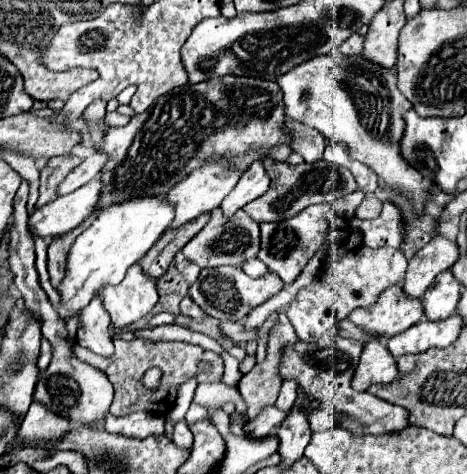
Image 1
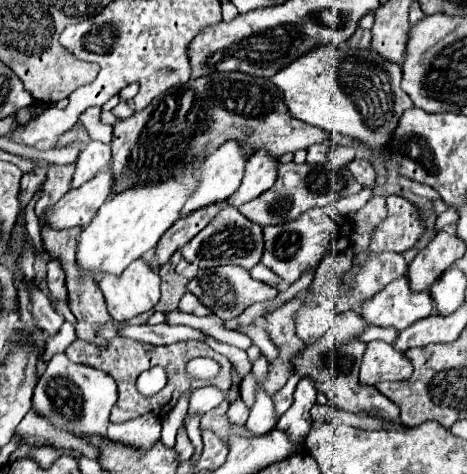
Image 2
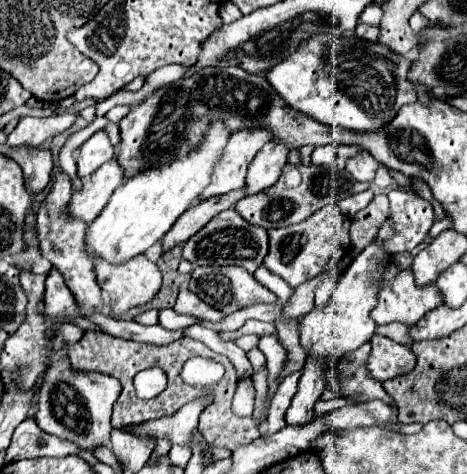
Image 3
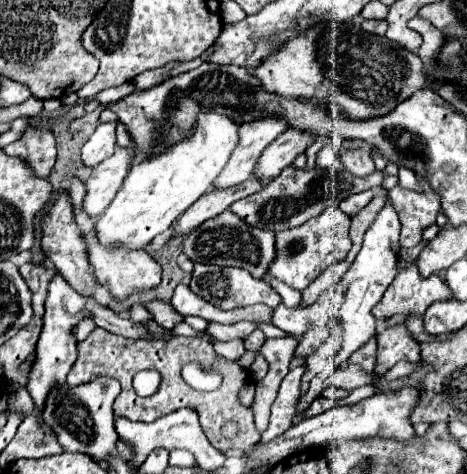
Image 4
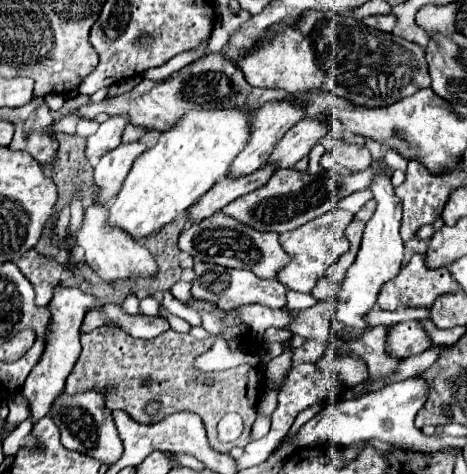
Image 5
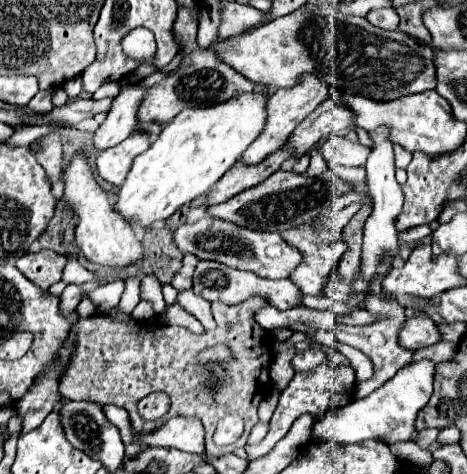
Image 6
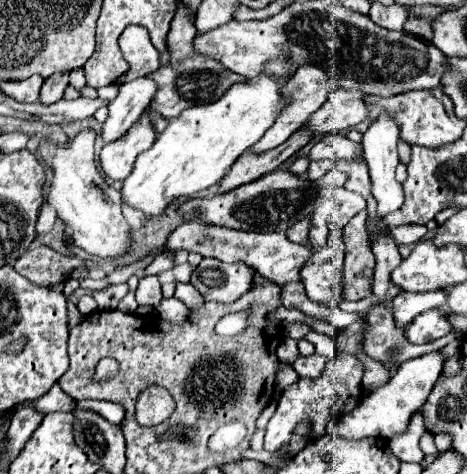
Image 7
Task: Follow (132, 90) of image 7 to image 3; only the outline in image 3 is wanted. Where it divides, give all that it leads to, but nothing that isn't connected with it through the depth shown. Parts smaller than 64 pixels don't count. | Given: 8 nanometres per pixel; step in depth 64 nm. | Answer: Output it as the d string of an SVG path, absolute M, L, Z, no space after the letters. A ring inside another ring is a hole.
M98 130L82 144L82 154L78 160L78 176L90 176L96 168L100 168L106 160L112 160L114 146L110 144L110 138L106 130Z

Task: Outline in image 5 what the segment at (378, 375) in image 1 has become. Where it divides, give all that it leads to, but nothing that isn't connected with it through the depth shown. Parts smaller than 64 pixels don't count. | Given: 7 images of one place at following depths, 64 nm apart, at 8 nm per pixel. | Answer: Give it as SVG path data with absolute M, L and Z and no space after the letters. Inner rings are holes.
M410 320L392 326L392 332L388 336L388 346L392 348L392 352L396 352L396 356L408 358L412 354L420 354L426 348L430 348L432 340L424 330L422 320Z

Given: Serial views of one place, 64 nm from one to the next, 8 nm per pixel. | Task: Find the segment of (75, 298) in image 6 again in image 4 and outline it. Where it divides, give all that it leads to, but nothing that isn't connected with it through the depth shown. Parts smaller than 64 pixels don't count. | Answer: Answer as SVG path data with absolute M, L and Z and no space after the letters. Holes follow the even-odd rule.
M56 274L56 278L52 280L50 288L48 288L48 298L46 298L46 312L44 312L44 326L40 332L40 340L36 346L36 362L32 364L30 370L30 378L26 384L26 390L30 392L34 406L38 410L38 416L42 414L44 406L46 406L46 398L52 392L52 388L56 388L58 384L66 382L66 374L70 372L70 368L76 362L78 356L78 340L74 336L74 328L78 326L78 322L84 316L92 316L94 322L98 326L102 326L104 330L128 336L128 338L146 338L146 330L142 330L140 326L132 324L132 320L124 320L118 314L114 314L110 308L100 306L94 298L92 300L84 300L84 296L80 296L60 274Z

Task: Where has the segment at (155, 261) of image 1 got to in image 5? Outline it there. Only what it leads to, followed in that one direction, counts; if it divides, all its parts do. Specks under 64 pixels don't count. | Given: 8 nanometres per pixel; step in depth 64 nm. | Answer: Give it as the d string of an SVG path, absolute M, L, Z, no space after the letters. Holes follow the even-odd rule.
M264 164L262 168L258 168L256 172L248 174L248 176L238 176L238 178L222 178L220 184L212 186L208 194L204 194L192 208L188 218L192 222L204 220L206 216L212 216L214 212L218 212L220 208L224 208L226 204L230 204L232 200L264 186L268 182L268 178L276 172L276 164Z

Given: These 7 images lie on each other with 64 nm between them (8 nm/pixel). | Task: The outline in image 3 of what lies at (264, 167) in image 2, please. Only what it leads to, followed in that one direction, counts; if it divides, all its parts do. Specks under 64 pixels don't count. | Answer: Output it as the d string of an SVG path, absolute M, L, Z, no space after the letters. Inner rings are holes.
M278 140L264 144L264 148L256 154L256 160L252 160L248 168L248 176L246 176L248 194L256 194L276 184L282 168L288 164L288 152L290 148Z

